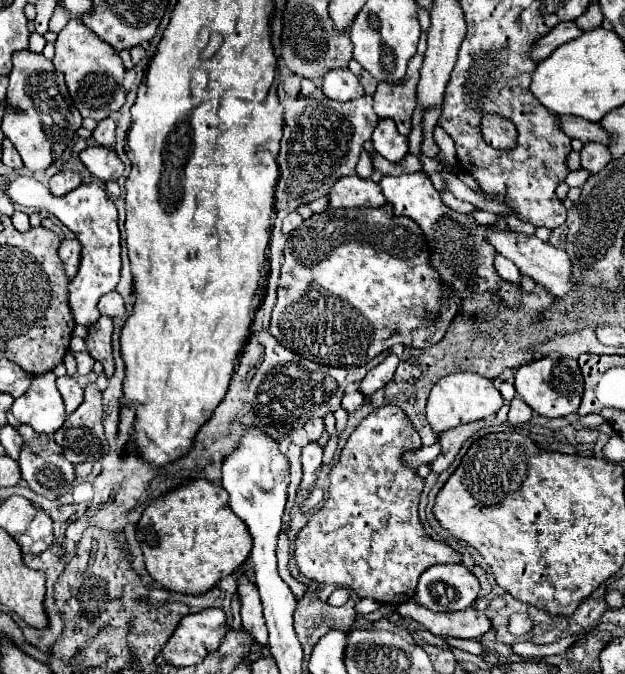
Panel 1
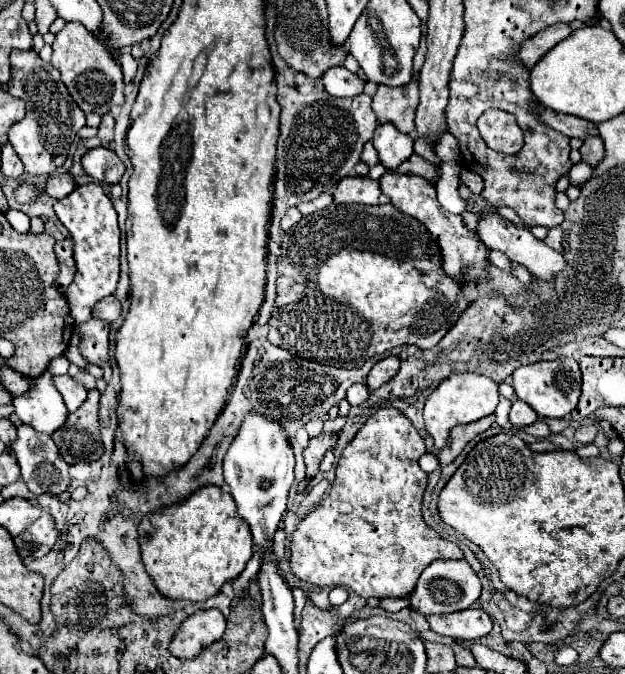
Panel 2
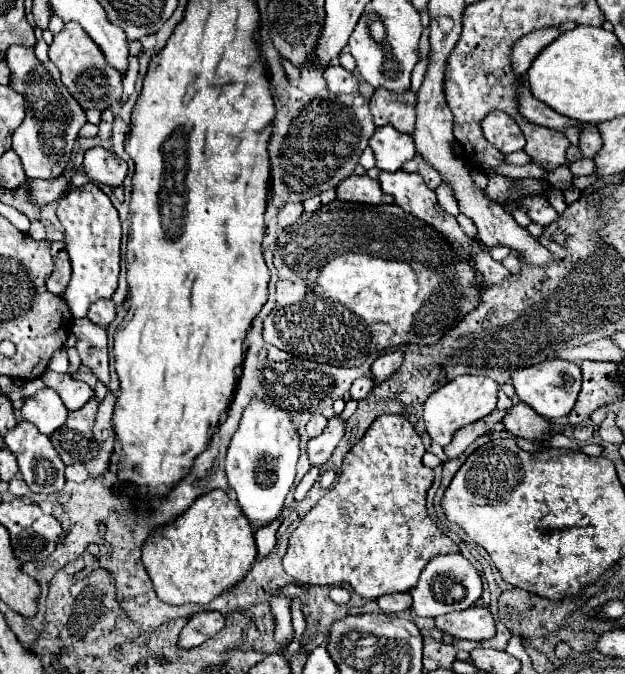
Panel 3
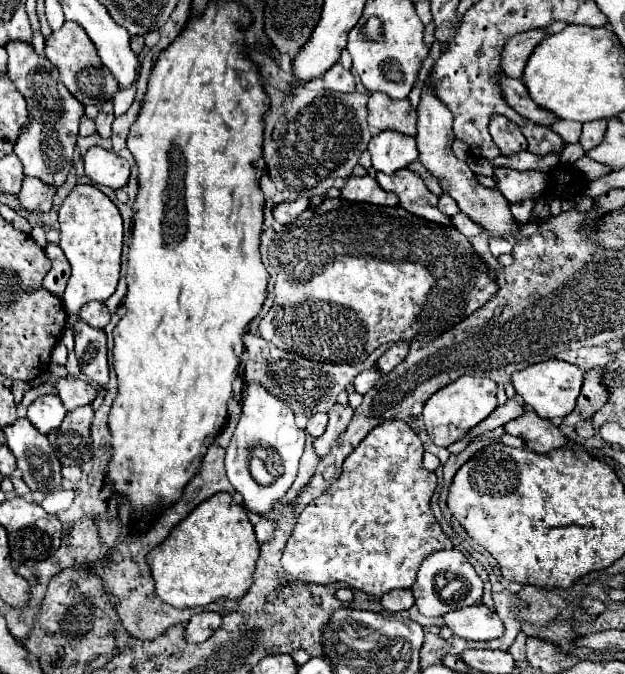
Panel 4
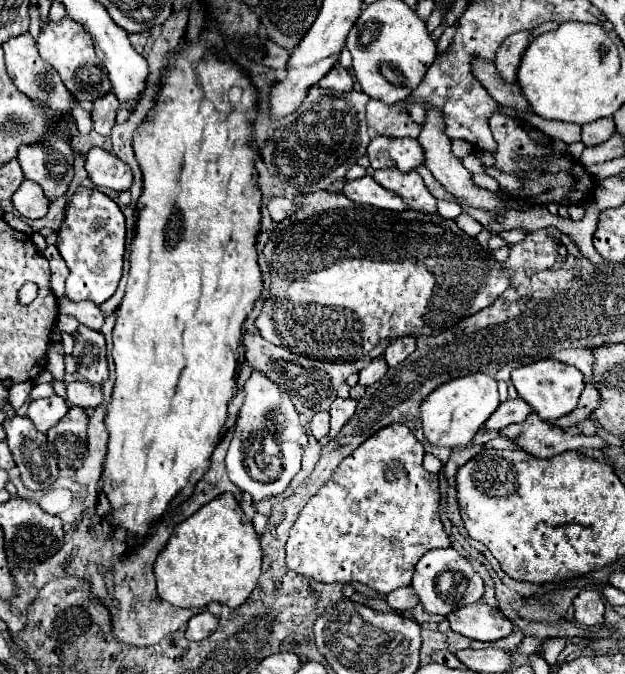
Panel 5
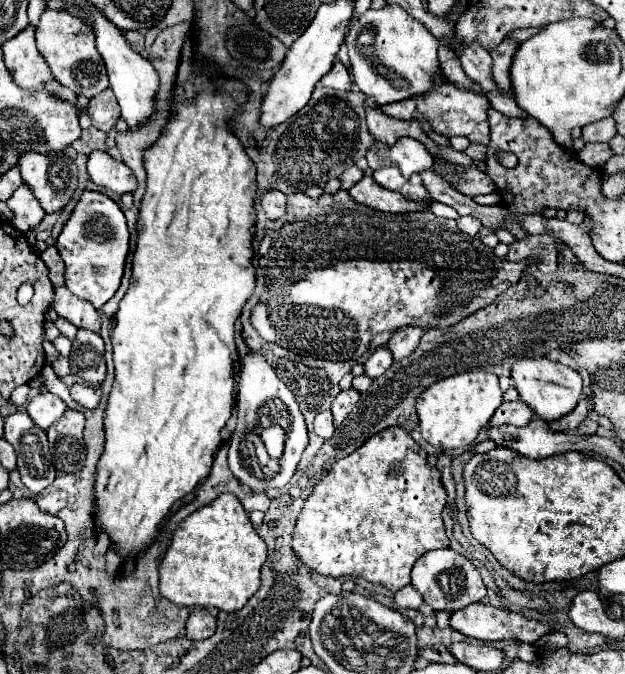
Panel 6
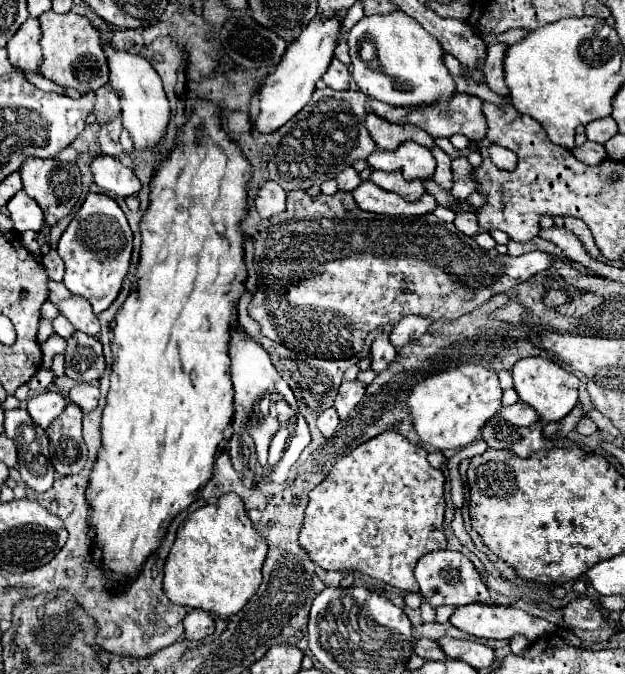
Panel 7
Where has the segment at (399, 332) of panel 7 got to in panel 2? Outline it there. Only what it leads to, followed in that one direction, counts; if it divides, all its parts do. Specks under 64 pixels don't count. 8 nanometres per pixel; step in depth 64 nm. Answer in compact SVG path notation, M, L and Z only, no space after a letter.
M388 356L380 362L376 362L376 366L370 370L368 378L366 378L366 386L370 392L378 390L382 384L386 384L396 372L398 372L398 366L400 366L400 360L398 356Z

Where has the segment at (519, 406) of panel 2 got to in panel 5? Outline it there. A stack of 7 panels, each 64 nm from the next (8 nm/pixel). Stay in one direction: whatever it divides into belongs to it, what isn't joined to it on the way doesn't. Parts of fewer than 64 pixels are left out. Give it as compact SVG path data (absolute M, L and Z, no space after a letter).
M530 412L530 416L524 422L502 428L500 434L512 438L524 452L534 454L538 458L552 458L566 450L604 446L604 440L598 436L572 436L562 428L540 420L534 412Z

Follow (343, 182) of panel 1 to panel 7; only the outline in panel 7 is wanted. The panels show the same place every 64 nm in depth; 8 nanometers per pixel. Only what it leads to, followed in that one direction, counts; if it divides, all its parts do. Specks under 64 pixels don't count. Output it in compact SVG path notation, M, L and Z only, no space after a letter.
M366 180L358 188L354 188L352 196L360 208L386 216L422 216L434 212L436 208L436 200L432 200L432 196L428 194L424 194L416 202L408 202L394 192L382 190L372 180Z

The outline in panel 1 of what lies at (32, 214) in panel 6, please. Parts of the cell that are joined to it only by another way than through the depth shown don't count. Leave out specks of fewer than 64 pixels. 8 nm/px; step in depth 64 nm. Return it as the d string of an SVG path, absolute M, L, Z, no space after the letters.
M60 170L50 178L50 192L54 196L64 196L70 190L74 190L76 186L82 184L82 178L78 172L74 170Z

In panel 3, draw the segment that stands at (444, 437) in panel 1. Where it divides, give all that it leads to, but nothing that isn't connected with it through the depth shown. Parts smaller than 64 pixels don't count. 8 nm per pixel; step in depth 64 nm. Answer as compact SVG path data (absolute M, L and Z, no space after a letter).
M496 410L496 412L492 412L492 416L486 416L484 420L476 422L476 424L468 424L466 428L460 428L460 432L454 434L452 442L448 446L444 446L444 454L448 456L448 460L458 458L478 436L490 432L494 428L494 424L498 424L502 420L502 416L506 416L506 412Z

